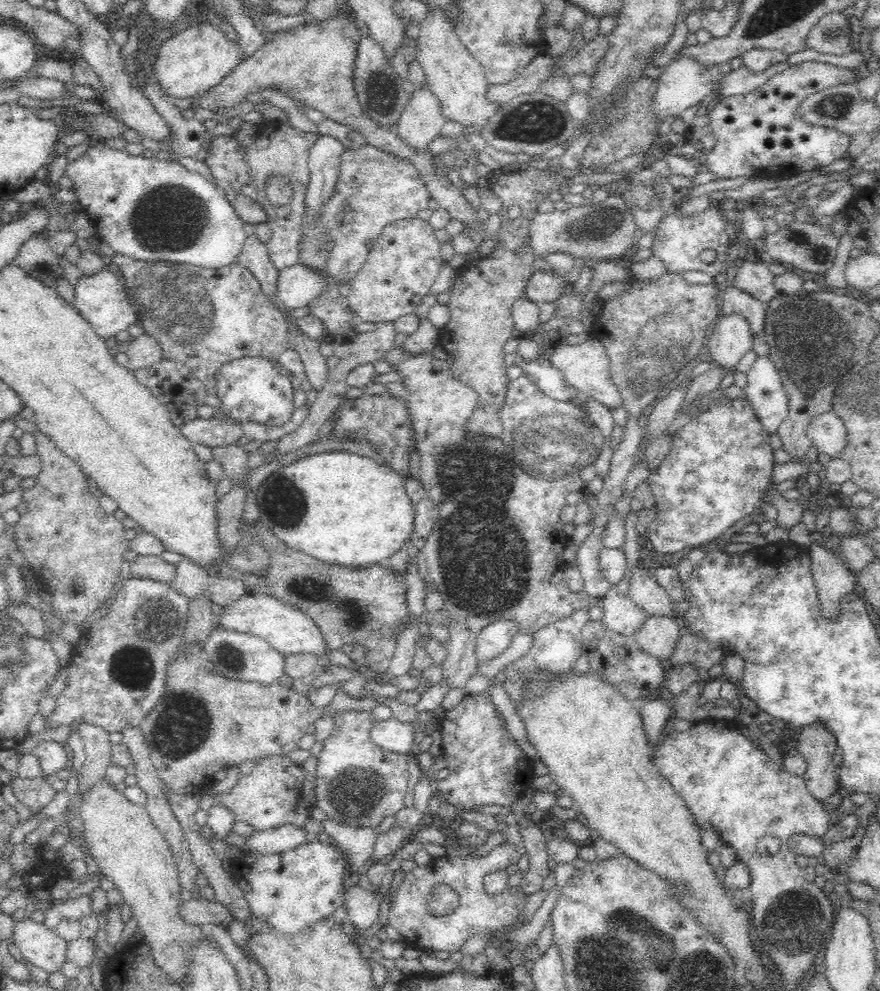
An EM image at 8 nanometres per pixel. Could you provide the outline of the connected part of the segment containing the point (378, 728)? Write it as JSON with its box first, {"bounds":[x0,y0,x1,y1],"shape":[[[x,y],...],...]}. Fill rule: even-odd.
{"bounds":[368,718,416,754],"shape":[[[398,718],[388,720],[374,720],[368,728],[370,742],[374,742],[384,752],[396,752],[396,754],[412,754],[416,752],[416,734],[412,724],[400,722]]]}

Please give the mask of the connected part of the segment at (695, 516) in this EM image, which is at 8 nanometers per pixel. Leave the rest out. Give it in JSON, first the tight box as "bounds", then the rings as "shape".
{"bounds":[646,396,772,558],"shape":[[[720,396],[716,404],[712,404],[706,412],[700,412],[684,428],[674,434],[674,442],[666,460],[650,474],[650,488],[654,494],[654,502],[658,506],[658,514],[646,532],[648,548],[656,554],[670,554],[674,558],[682,556],[684,548],[700,548],[710,540],[722,544],[730,534],[730,528],[742,520],[746,514],[754,514],[754,506],[772,482],[772,448],[770,448],[770,432],[760,424],[750,400],[738,398],[728,400],[728,396]]]}

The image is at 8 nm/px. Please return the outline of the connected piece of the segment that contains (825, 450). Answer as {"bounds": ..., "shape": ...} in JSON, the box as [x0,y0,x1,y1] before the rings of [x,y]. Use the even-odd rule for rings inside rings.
{"bounds":[804,412,846,460],"shape":[[[822,412],[822,414],[814,414],[808,422],[804,432],[808,434],[808,438],[812,440],[812,446],[818,448],[820,454],[828,454],[834,460],[838,458],[838,454],[842,452],[844,444],[846,444],[846,430],[840,418],[836,418],[836,414],[832,412]]]}

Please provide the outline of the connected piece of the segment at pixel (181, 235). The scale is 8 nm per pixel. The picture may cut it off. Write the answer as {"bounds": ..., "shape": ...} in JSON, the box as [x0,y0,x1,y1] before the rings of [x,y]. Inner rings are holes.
{"bounds":[66,148,246,270],"shape":[[[94,148],[88,150],[82,158],[68,164],[66,178],[72,178],[76,198],[90,220],[96,224],[98,234],[112,250],[132,256],[136,260],[154,260],[154,262],[174,262],[174,264],[192,264],[198,268],[220,270],[238,262],[246,234],[242,230],[244,220],[236,214],[228,196],[208,182],[202,174],[190,172],[176,158],[170,162],[142,156],[132,156],[126,150],[114,148]]]}

